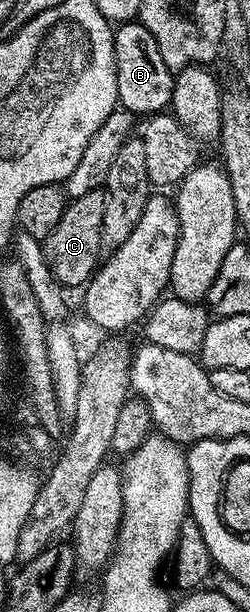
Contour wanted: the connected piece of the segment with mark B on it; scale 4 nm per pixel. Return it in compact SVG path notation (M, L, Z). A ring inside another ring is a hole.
M138 20L125 22L114 27L115 75L119 106L136 116L150 116L166 111L171 104L171 93L175 79L173 71L165 64L153 32Z

